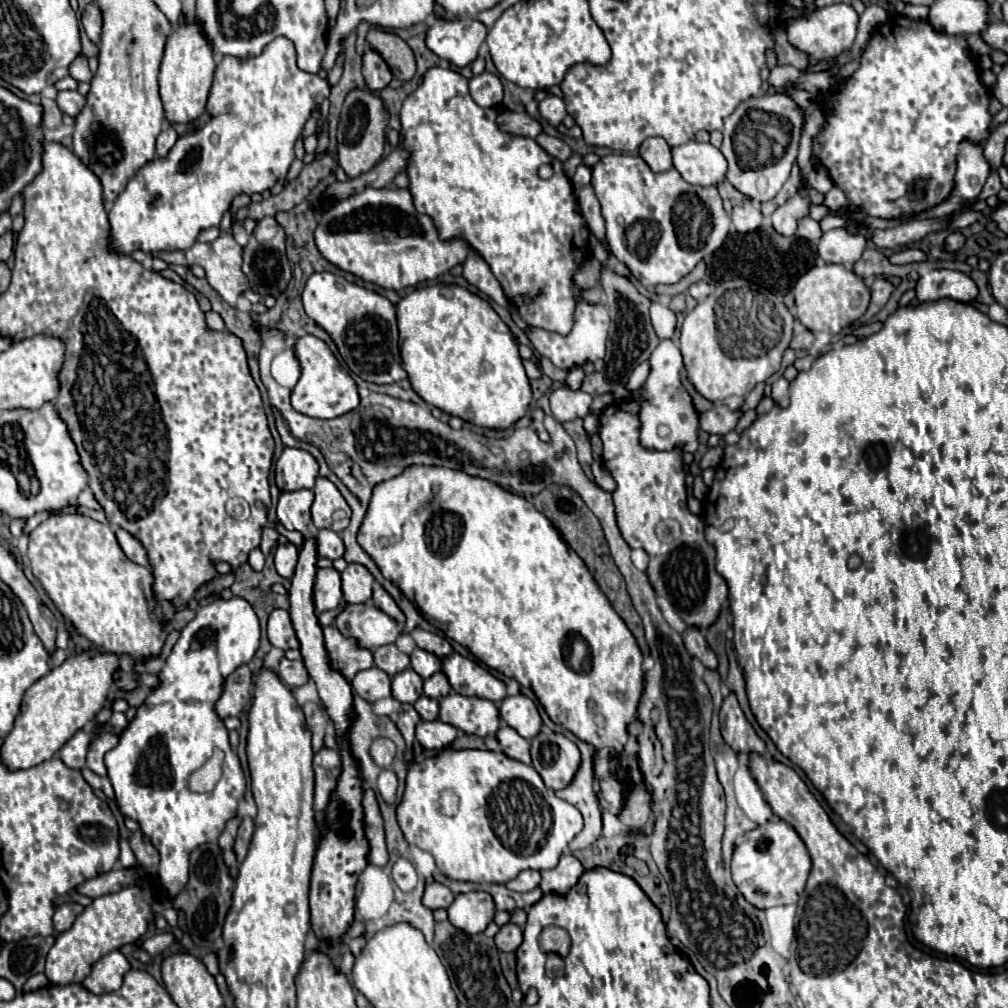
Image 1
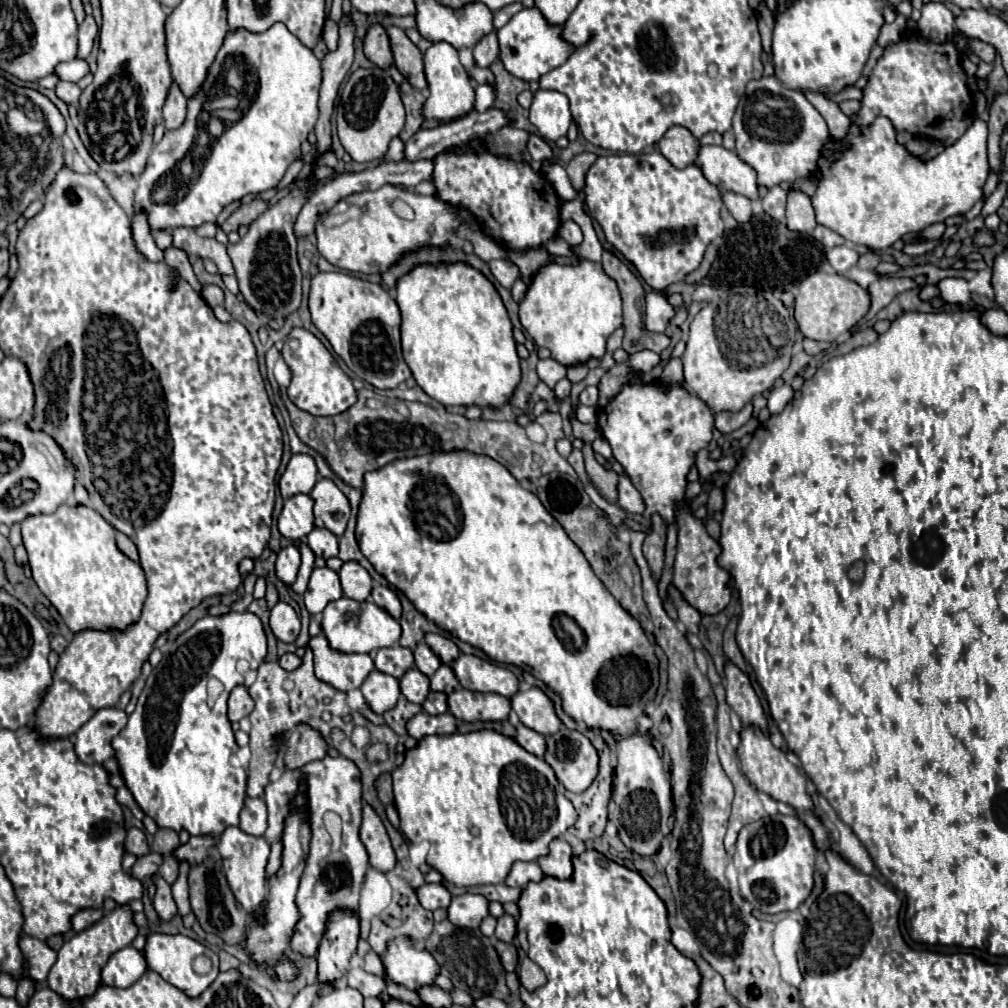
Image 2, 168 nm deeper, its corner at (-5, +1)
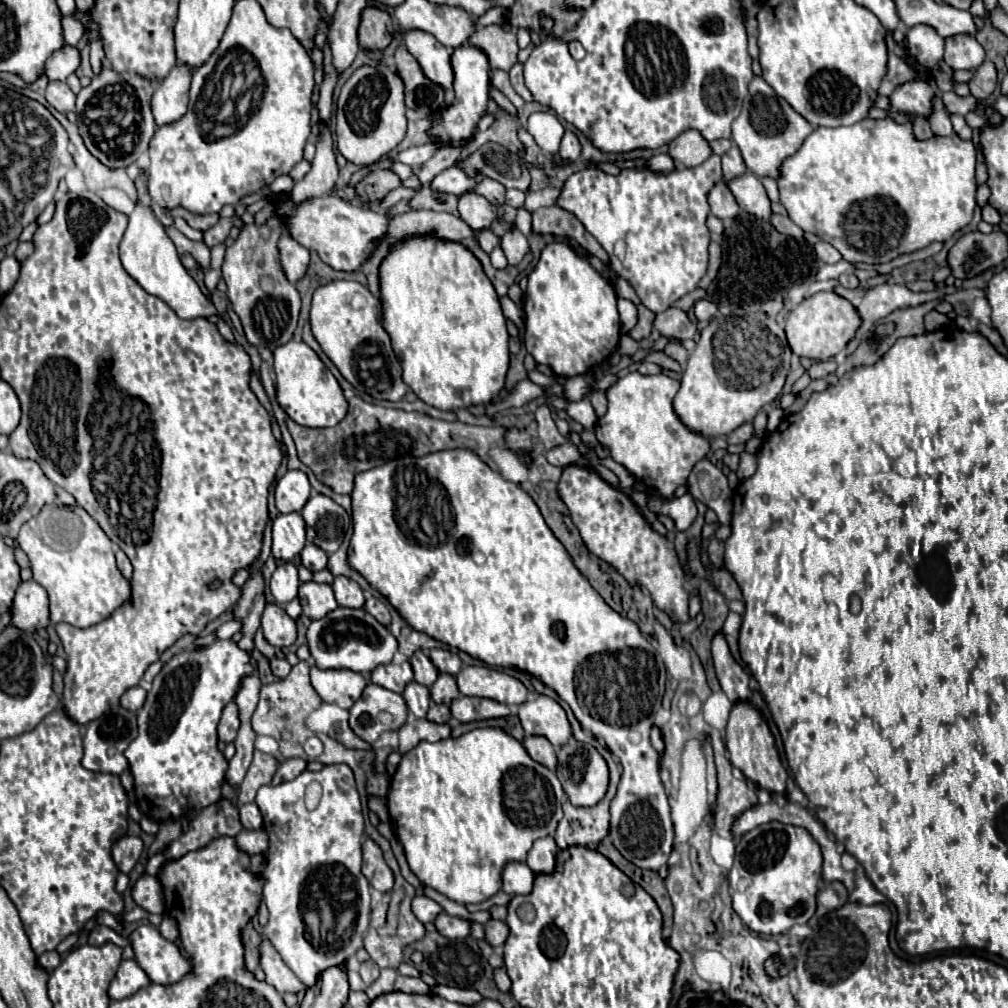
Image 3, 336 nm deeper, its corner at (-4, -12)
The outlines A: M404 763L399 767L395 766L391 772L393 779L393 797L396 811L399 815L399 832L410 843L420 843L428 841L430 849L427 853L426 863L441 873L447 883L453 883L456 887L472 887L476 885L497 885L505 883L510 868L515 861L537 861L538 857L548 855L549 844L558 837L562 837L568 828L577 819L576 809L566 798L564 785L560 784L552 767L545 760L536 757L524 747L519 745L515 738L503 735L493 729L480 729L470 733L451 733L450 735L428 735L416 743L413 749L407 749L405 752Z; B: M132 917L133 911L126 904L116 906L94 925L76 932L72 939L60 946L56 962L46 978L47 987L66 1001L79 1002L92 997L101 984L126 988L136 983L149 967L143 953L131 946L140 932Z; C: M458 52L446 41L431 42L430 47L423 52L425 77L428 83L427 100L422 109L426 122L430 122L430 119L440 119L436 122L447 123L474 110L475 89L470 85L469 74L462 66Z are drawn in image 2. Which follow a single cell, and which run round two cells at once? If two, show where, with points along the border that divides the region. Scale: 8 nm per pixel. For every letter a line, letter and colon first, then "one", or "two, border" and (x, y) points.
A: one
B: two, border (130, 946), (123, 946), (118, 949), (105, 962), (100, 973), (101, 983)
C: one

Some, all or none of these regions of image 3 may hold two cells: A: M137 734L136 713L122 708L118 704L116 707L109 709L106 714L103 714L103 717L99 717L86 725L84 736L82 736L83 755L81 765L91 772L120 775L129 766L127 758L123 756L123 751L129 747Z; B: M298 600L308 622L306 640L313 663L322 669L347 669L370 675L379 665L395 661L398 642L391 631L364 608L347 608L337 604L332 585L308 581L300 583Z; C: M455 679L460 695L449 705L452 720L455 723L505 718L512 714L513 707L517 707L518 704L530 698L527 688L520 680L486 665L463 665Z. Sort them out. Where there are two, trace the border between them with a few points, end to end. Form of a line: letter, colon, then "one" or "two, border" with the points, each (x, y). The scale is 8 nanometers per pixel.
A: one
B: two, border (339, 606), (319, 619), (308, 622)
C: two, border (460, 695), (489, 697), (505, 703), (511, 708)

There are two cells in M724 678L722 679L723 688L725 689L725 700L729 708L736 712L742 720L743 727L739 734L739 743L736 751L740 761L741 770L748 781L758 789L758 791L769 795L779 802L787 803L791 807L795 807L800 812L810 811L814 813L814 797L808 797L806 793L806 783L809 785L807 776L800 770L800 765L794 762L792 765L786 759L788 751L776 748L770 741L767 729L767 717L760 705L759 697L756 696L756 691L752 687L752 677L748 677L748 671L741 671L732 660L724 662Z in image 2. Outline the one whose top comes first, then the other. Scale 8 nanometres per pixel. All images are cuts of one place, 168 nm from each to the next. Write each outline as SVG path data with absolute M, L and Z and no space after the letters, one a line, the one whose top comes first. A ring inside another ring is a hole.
M727 659L724 664L725 677L722 682L727 705L740 717L743 726L756 725L757 728L762 729L762 732L768 734L767 717L752 687L752 677L751 675L748 677L750 673L741 671L732 660Z
M747 725L741 728L739 734L739 743L736 751L740 761L741 770L748 781L758 789L758 791L769 795L779 802L787 803L791 807L795 807L800 812L810 811L814 813L814 797L808 797L806 793L806 783L809 785L807 776L800 770L800 765L794 762L792 765L786 759L788 751L776 748L770 741L768 734L762 732L762 729L756 725Z

